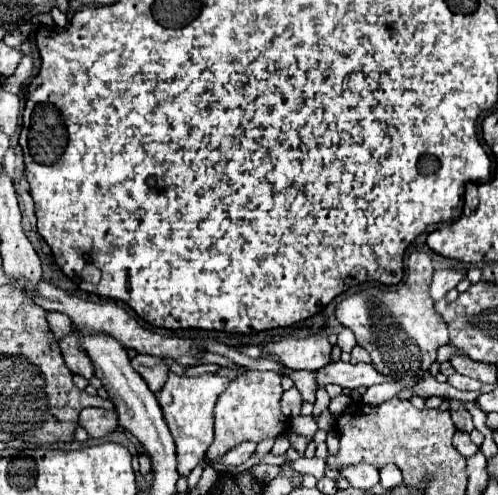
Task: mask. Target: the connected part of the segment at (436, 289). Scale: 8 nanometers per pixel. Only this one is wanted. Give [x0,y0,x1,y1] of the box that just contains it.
[430,269,464,301]

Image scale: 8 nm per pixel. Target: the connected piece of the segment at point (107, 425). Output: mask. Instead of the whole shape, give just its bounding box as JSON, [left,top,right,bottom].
[80,407,118,437]

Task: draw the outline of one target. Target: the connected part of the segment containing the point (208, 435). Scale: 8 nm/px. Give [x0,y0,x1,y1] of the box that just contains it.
[158,373,230,475]

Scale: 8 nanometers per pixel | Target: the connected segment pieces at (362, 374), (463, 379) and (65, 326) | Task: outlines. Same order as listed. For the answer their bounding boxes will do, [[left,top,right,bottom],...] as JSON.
[[316,361,392,391],[448,373,482,391],[48,313,72,341]]

